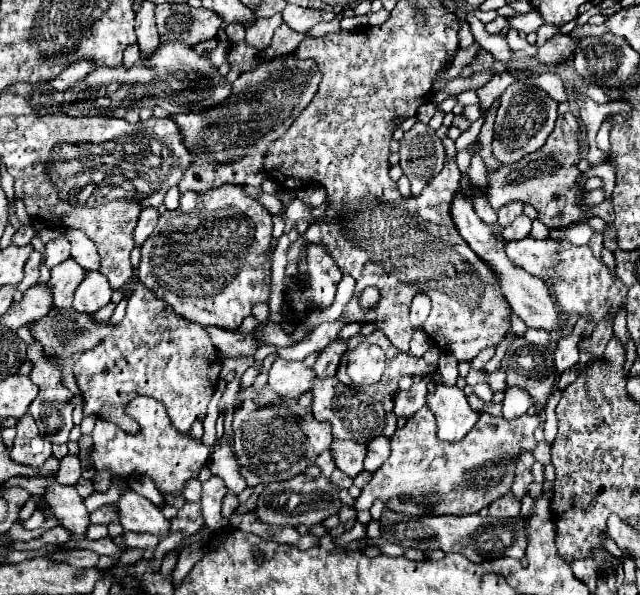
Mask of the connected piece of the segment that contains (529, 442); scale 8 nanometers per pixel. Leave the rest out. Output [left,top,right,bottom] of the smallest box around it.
[356,405,538,515]

